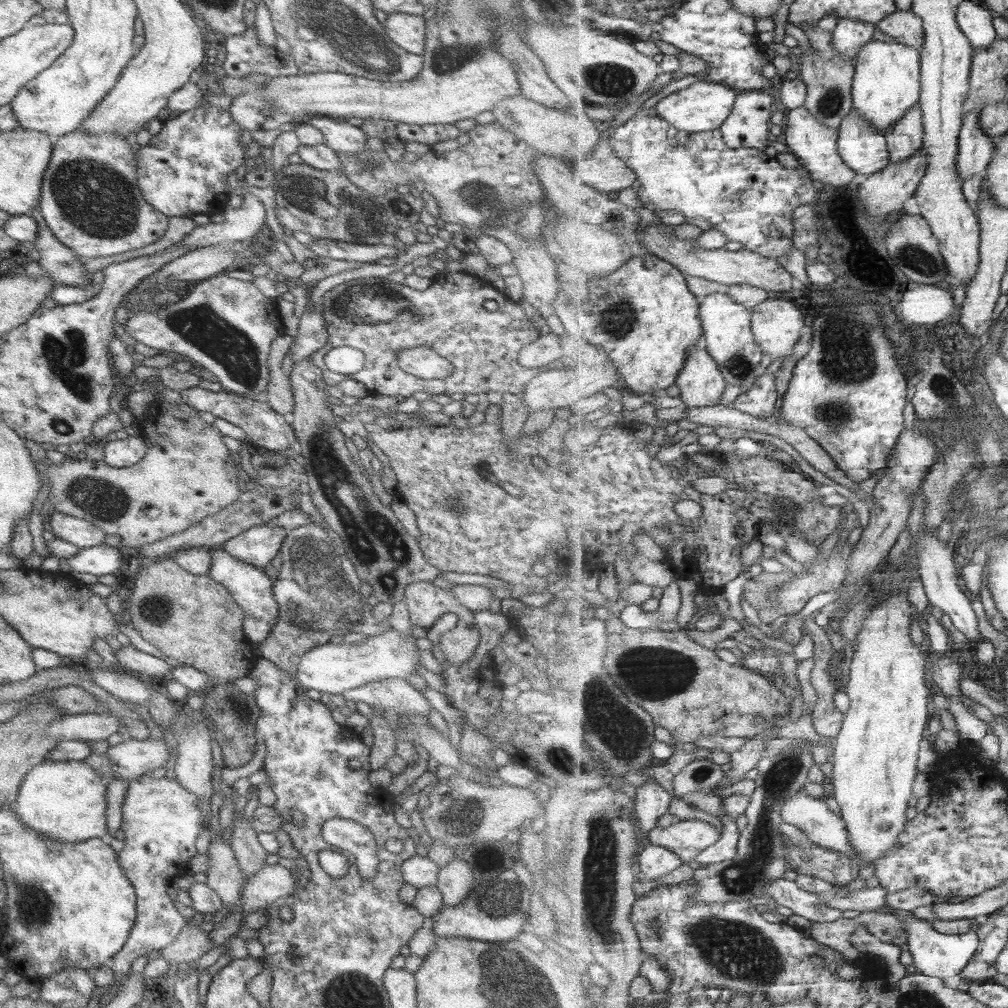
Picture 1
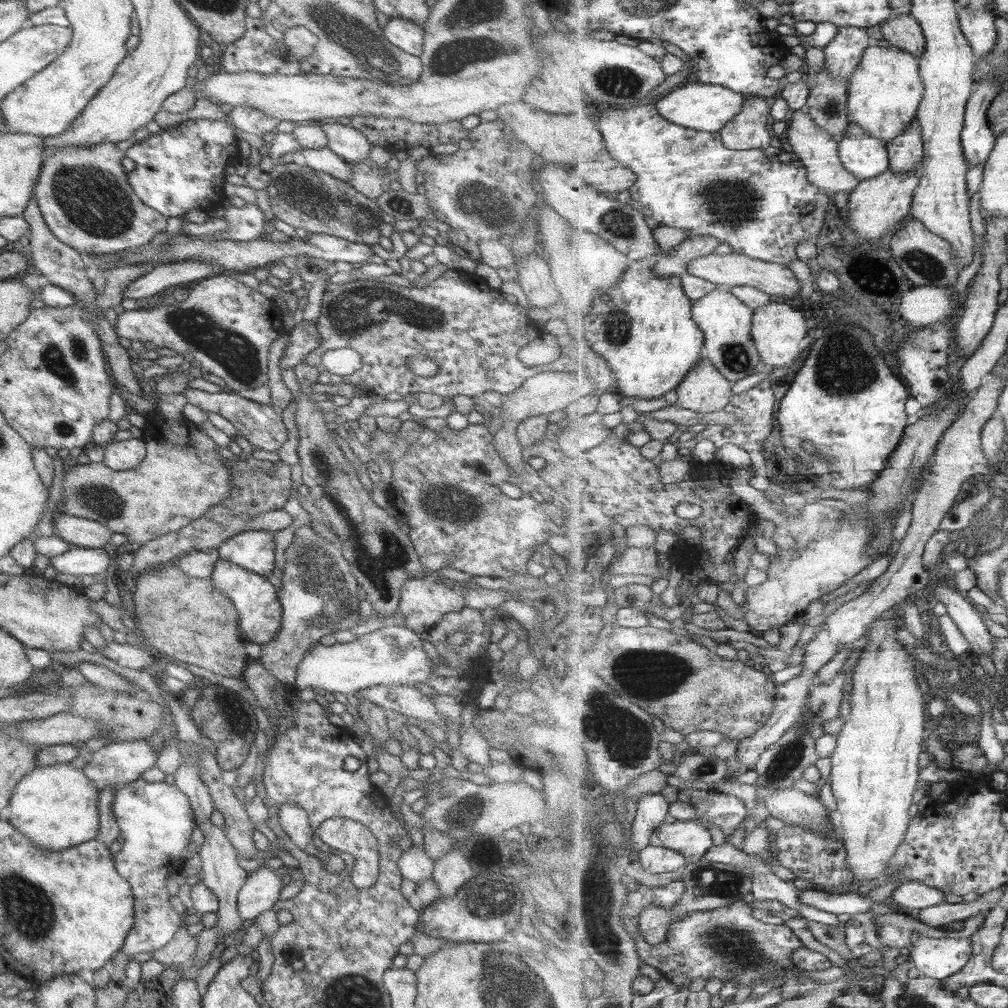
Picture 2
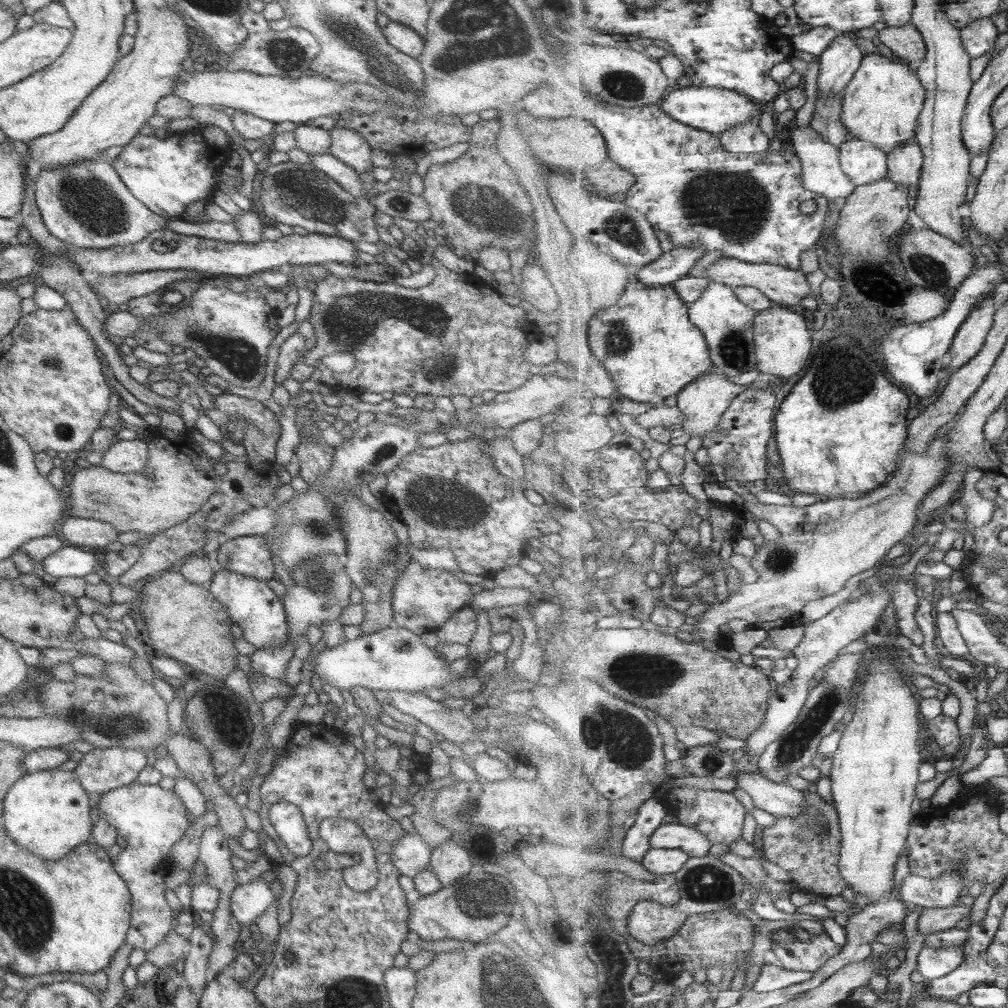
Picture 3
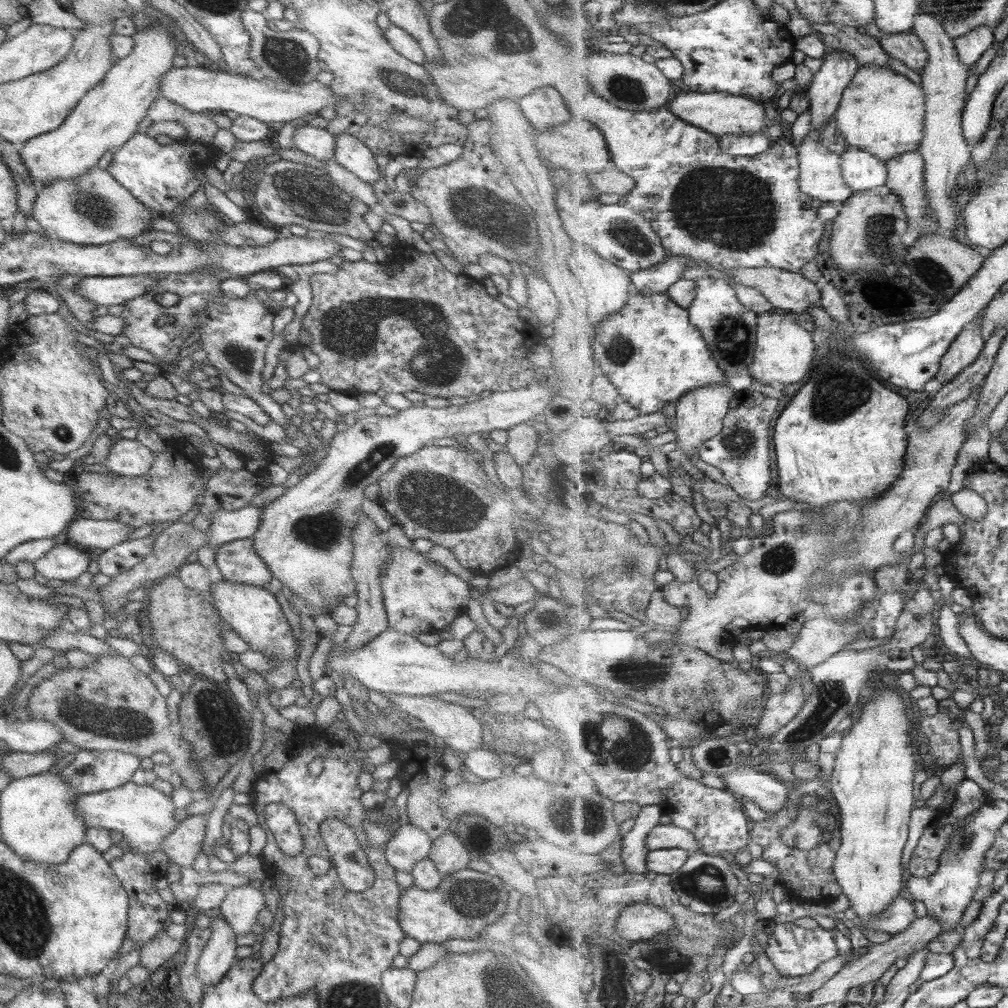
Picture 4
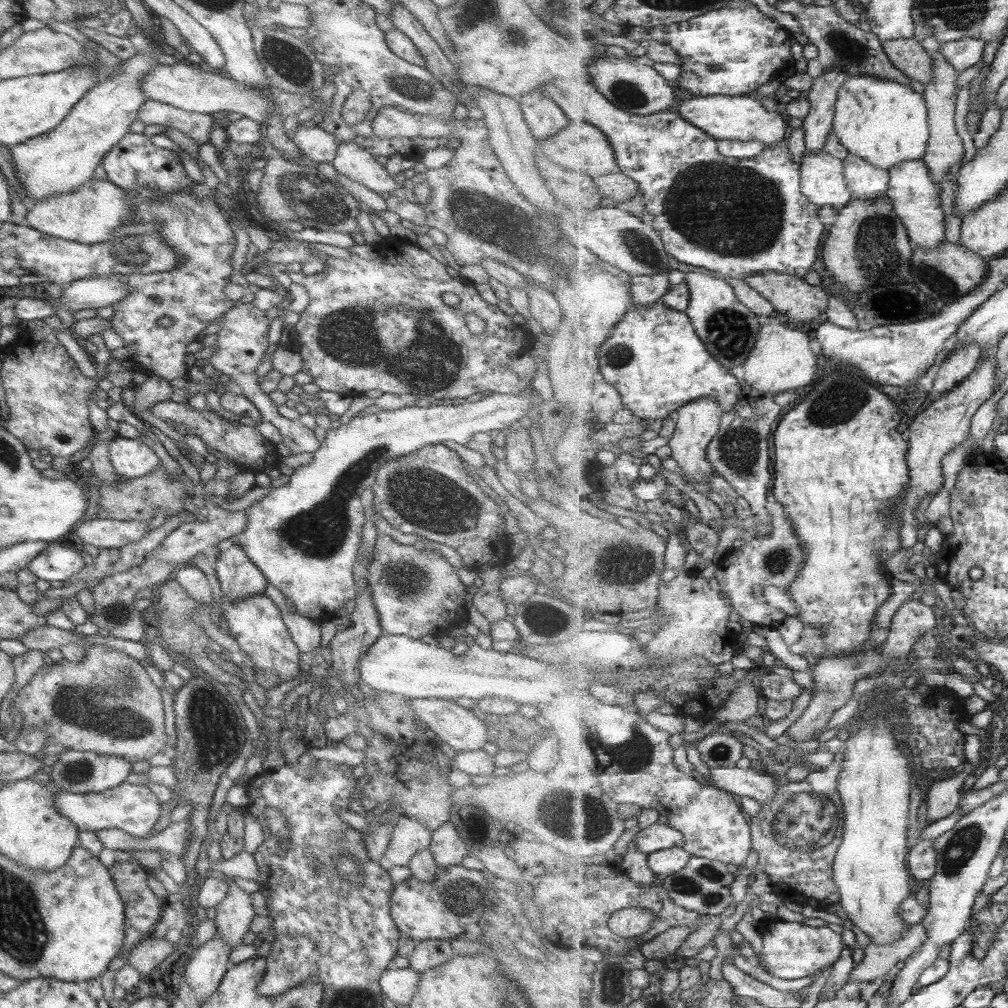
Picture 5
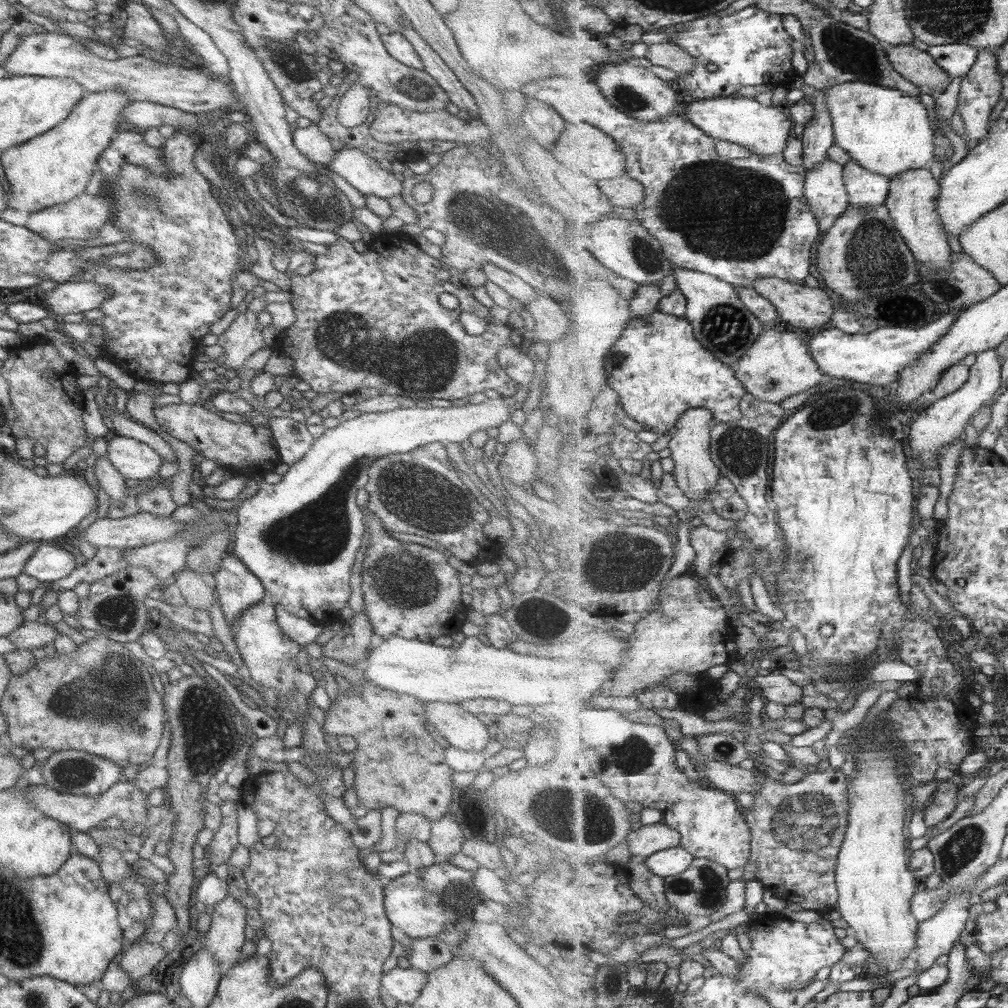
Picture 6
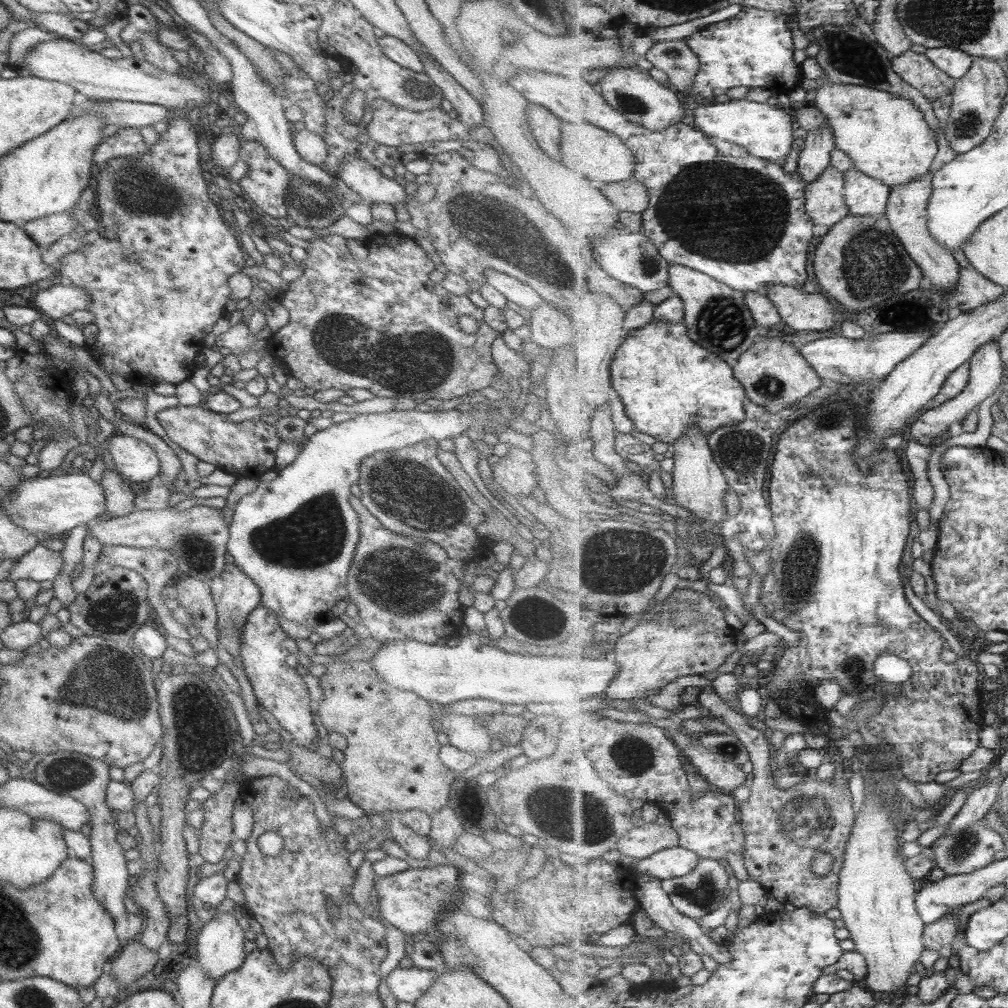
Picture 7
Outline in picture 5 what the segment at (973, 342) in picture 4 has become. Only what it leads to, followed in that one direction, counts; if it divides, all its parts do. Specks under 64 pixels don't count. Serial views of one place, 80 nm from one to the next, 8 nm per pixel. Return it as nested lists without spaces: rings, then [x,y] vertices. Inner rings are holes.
[[[965,344],[961,350],[955,350],[951,358],[945,358],[934,380],[933,389],[938,392],[936,398],[965,382],[979,366],[982,356],[983,348],[979,348],[979,344]]]

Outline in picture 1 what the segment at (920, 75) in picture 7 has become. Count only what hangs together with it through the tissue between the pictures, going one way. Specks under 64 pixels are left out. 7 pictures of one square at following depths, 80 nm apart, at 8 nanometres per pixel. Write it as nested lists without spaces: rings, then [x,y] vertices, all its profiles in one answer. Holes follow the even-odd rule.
[[[897,9],[893,14],[889,14],[882,21],[877,23],[878,28],[890,37],[893,36],[897,42],[908,44],[921,50],[926,38],[926,31],[924,30],[924,20],[913,10]]]

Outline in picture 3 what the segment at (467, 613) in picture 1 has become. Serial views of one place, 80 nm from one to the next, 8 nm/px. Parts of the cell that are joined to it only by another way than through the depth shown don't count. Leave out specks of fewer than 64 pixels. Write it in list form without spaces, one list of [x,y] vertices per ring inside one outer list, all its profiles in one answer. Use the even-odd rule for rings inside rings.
[[[410,560],[391,587],[392,625],[401,627],[420,635],[431,632],[451,616],[456,610],[467,606],[472,598],[470,586],[455,579],[449,571],[429,570]]]

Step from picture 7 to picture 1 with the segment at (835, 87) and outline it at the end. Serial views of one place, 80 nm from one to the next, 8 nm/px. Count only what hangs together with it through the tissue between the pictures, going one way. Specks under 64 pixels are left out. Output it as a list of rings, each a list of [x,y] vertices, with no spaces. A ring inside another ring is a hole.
[[[873,39],[860,51],[855,60],[852,84],[854,108],[874,127],[887,134],[893,125],[920,102],[922,94],[920,50],[900,42],[881,42]]]

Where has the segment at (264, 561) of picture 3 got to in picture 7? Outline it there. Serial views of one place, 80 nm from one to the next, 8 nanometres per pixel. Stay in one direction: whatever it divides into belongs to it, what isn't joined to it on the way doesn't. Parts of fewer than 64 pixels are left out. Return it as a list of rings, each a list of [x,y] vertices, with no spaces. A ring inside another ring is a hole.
[[[226,564],[221,574],[214,576],[210,581],[210,594],[216,610],[219,647],[224,648],[231,655],[235,664],[240,666],[238,658],[239,635],[243,629],[242,626],[246,621],[247,614],[259,606],[259,590],[255,588],[253,581],[248,579],[233,564]]]

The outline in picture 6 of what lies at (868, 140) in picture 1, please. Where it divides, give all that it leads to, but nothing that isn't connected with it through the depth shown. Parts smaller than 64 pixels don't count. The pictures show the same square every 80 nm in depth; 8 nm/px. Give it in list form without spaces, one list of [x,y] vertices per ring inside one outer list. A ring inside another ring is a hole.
[[[853,158],[844,166],[844,178],[855,207],[872,209],[889,198],[891,179],[869,170]]]

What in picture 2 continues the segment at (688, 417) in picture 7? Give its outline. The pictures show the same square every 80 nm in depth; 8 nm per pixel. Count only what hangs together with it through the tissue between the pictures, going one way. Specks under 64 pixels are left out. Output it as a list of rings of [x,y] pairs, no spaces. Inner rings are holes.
[[[653,255],[649,258],[634,261],[631,268],[623,274],[622,281],[619,281],[616,284],[616,287],[613,287],[613,290],[609,290],[609,294],[602,295],[603,298],[595,301],[595,306],[593,306],[590,312],[590,314],[593,314],[593,320],[591,320],[591,332],[585,334],[585,340],[590,344],[591,350],[599,353],[599,356],[608,362],[610,387],[617,392],[621,392],[627,400],[634,397],[644,399],[663,397],[663,394],[667,394],[667,392],[671,392],[671,390],[676,390],[677,386],[682,384],[683,380],[685,380],[685,376],[687,376],[691,370],[695,370],[697,362],[703,360],[703,348],[705,346],[706,338],[703,330],[699,328],[698,323],[695,322],[693,318],[692,312],[694,301],[685,294],[681,277],[675,275],[663,278],[656,273],[654,266],[658,264],[659,259],[660,257],[658,255]]]

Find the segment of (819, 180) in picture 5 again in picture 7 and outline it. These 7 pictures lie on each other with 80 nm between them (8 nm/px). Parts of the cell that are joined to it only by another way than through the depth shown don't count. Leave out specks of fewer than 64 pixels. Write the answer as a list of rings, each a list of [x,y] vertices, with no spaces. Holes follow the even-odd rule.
[[[831,164],[814,183],[808,184],[806,211],[815,224],[828,226],[829,229],[851,214],[842,170]]]

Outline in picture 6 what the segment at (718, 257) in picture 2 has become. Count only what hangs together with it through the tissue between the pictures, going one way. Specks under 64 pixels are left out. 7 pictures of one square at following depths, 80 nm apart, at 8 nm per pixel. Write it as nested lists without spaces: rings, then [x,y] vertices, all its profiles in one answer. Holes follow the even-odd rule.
[[[781,277],[759,278],[759,280],[753,282],[752,287],[777,308],[782,320],[793,327],[807,330],[813,328],[826,329],[831,326],[829,322],[833,320],[835,306],[833,306],[831,296],[819,287],[811,288],[806,284],[791,282]]]

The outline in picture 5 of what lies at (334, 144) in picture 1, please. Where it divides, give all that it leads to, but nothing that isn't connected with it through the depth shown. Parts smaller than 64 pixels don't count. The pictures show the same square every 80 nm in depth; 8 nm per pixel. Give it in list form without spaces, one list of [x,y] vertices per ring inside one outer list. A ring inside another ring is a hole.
[[[354,142],[337,143],[331,164],[335,172],[366,186],[378,195],[382,192],[398,193],[394,177],[375,161],[372,154]]]

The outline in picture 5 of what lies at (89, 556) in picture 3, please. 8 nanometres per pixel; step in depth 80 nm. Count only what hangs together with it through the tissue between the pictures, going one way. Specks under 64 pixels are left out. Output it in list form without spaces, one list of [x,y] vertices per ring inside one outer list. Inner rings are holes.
[[[58,541],[48,545],[32,558],[26,567],[39,580],[63,582],[77,574],[84,567],[83,559],[72,542]]]

